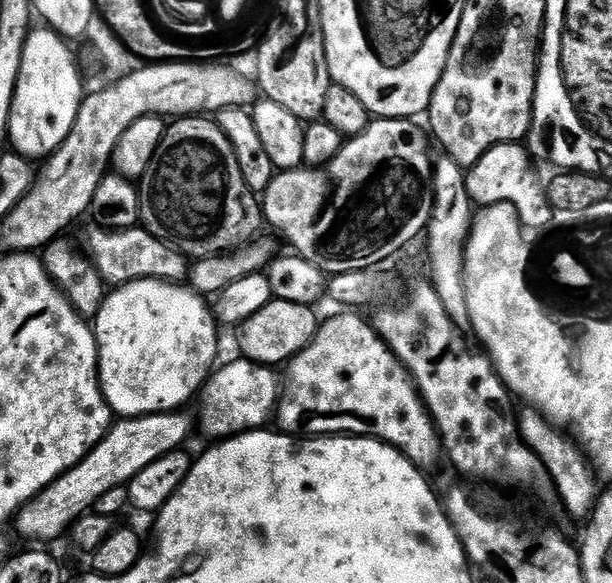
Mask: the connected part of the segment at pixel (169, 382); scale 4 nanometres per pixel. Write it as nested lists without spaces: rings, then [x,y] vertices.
[[[141,279],[131,283],[115,286],[107,294],[97,315],[93,316],[94,340],[98,346],[98,380],[102,382],[102,395],[106,399],[111,412],[118,417],[133,417],[136,415],[158,415],[161,411],[177,412],[190,398],[199,394],[200,388],[205,384],[212,368],[215,366],[214,358],[218,355],[218,330],[220,324],[214,317],[211,304],[203,296],[189,286],[178,281],[165,279]]]

